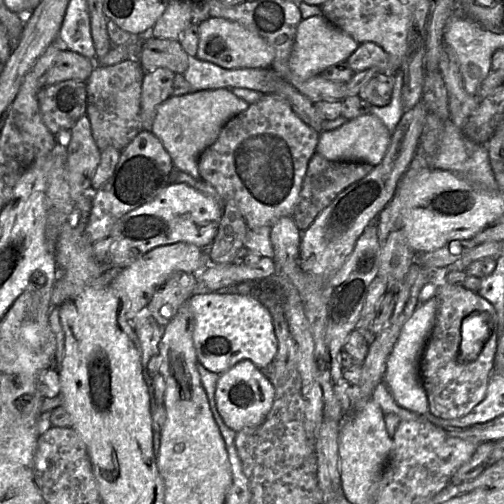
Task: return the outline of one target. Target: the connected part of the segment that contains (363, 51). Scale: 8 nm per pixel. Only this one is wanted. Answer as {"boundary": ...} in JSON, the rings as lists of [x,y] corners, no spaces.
{"boundary":[[[373,42],[360,43],[358,48],[346,61],[355,72],[376,68],[379,73],[397,74],[399,65],[392,61],[390,55],[378,44]]]}

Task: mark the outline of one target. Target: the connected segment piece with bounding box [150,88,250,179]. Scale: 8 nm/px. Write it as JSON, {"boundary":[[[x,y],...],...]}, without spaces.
{"boundary":[[[227,88],[169,96],[158,106],[150,131],[169,153],[176,169],[201,179],[198,168],[200,154],[217,140],[223,126],[249,105],[249,102],[237,97]]]}

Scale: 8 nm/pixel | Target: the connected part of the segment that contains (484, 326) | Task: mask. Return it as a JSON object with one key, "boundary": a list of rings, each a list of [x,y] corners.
{"boundary":[[[473,313],[463,319],[458,354],[461,362],[470,362],[478,355],[489,336],[489,330],[490,321],[484,313]]]}

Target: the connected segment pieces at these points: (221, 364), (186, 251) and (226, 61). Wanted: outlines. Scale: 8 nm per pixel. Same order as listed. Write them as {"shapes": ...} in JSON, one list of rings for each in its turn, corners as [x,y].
{"shapes":[[[[213,291],[193,295],[187,305],[194,320],[193,347],[197,361],[204,368],[221,375],[242,360],[250,360],[257,368],[273,363],[278,350],[278,342],[270,312],[259,302],[233,291]]],[[[184,242],[158,246],[121,269],[109,288],[120,300],[120,313],[128,323],[144,309],[155,290],[175,272],[198,274],[205,267],[204,250]]],[[[211,17],[198,23],[199,44],[196,57],[226,69],[269,68],[275,56],[274,47],[245,26],[222,17]]]]}

